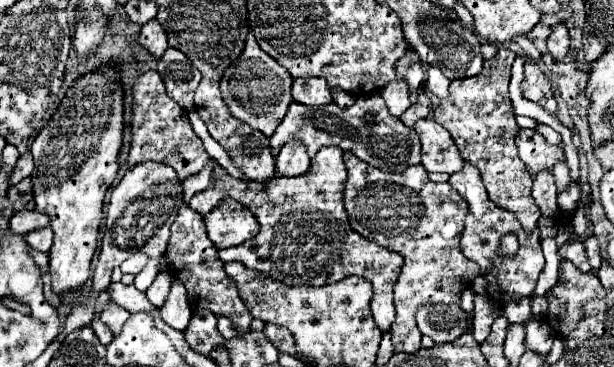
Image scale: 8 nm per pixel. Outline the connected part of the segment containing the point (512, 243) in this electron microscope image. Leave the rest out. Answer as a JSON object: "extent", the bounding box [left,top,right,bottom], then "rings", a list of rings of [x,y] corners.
{"extent":[499,234,519,256],"rings":[[[507,234],[507,236],[505,236],[505,246],[501,244],[501,248],[503,248],[503,250],[499,250],[499,256],[515,256],[515,252],[519,250],[519,240],[517,240],[517,236]]]}

